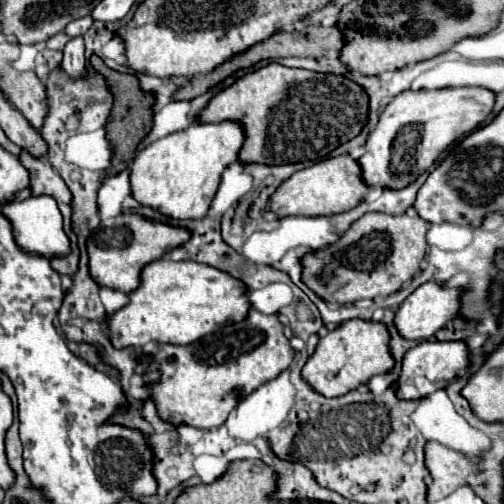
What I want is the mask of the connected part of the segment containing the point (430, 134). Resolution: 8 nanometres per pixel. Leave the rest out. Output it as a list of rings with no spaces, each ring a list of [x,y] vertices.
[[[451,87],[437,91],[421,89],[399,93],[383,109],[375,131],[365,143],[367,153],[359,157],[363,181],[371,187],[407,187],[423,171],[427,171],[455,141],[475,131],[493,113],[493,105],[495,93],[485,87]]]

